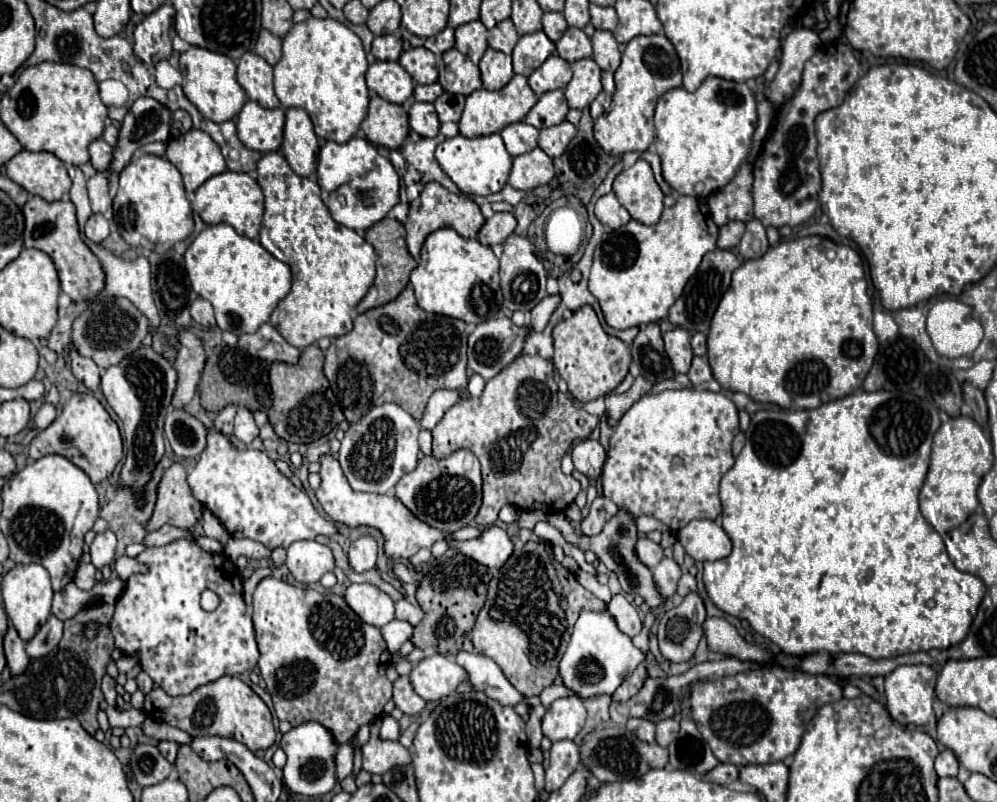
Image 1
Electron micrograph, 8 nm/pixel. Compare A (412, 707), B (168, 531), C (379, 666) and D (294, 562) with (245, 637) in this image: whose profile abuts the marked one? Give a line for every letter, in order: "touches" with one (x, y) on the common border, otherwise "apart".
A: apart
B: touches (171, 543)
C: touches (253, 628)
D: apart

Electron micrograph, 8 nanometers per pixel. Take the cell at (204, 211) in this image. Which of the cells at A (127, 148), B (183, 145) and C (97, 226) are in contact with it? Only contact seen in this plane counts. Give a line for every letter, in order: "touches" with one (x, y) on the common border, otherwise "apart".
A: apart
B: touches (206, 180)
C: apart

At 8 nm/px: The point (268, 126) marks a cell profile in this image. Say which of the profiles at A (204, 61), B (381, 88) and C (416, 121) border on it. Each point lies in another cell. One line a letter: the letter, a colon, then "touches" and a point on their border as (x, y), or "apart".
A: touches (240, 110)
B: apart
C: apart

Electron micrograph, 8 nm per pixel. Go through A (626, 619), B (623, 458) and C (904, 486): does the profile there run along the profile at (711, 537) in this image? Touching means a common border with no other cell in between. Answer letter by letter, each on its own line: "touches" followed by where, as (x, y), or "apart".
A: apart
B: touches (695, 519)
C: touches (730, 541)

